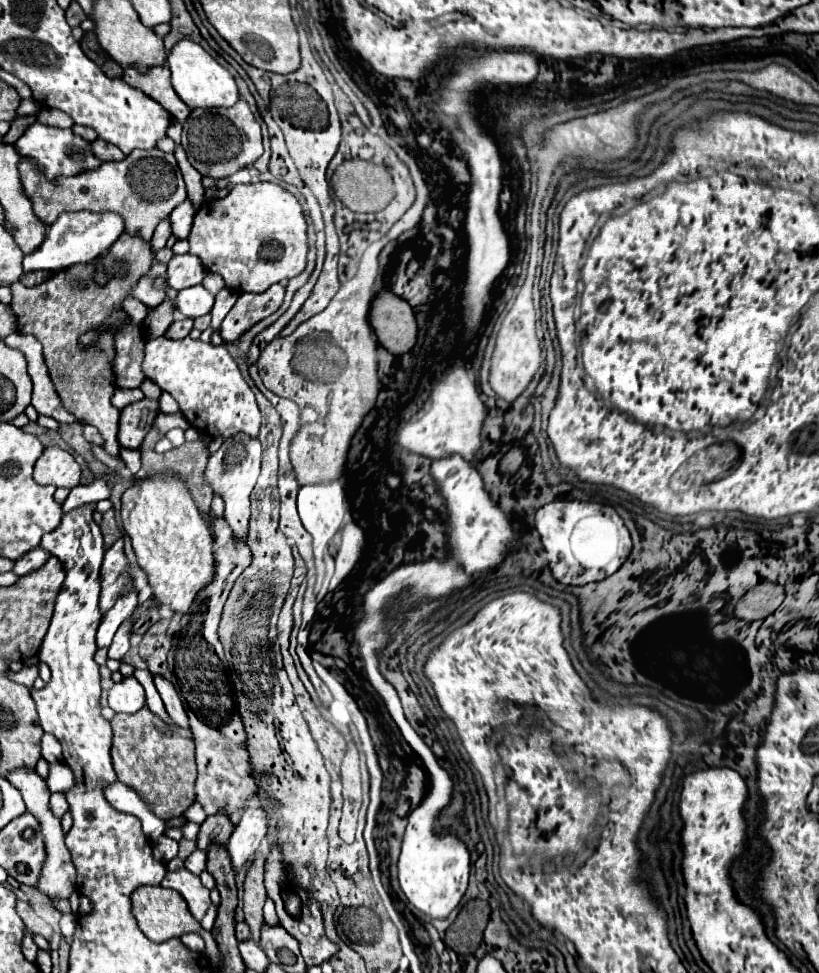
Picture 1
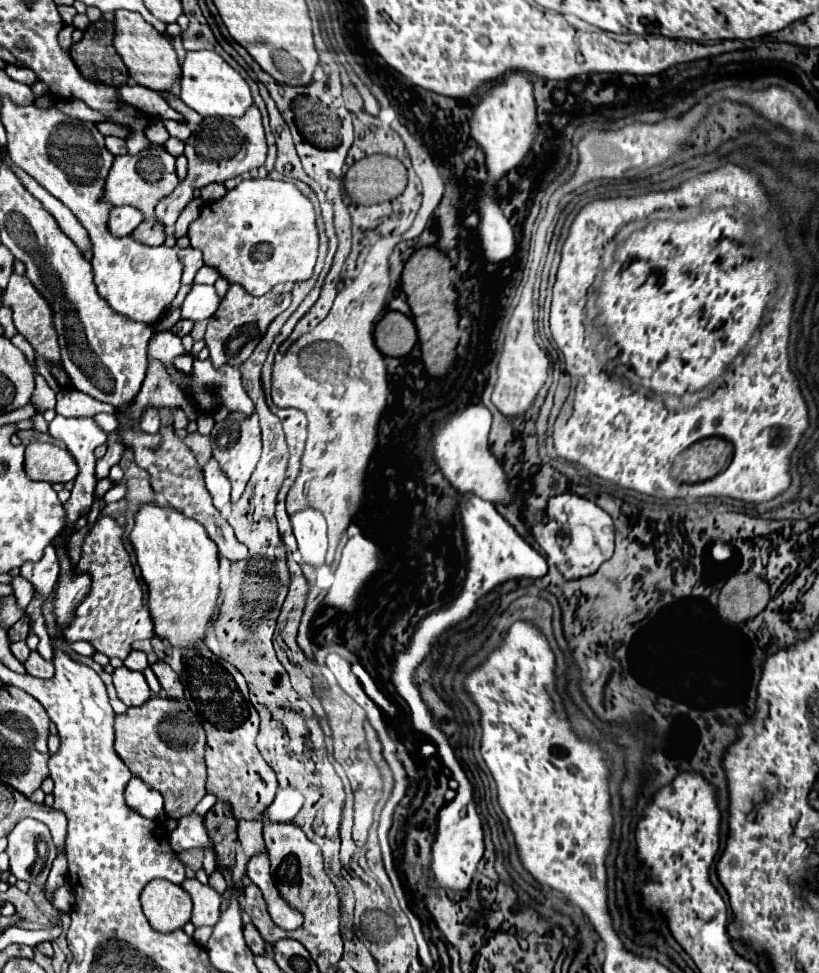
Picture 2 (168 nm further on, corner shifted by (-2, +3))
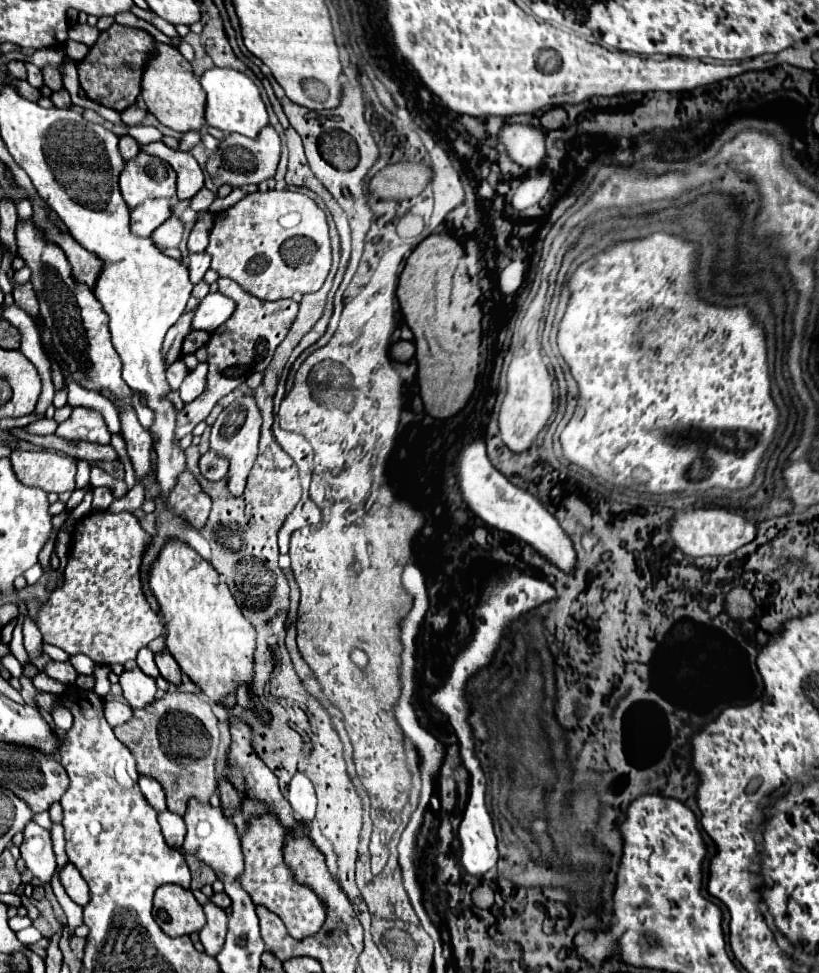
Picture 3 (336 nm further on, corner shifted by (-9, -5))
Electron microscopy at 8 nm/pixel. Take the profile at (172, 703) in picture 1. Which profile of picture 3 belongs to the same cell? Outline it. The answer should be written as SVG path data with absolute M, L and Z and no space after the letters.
M163 651L159 655L155 655L157 667L161 671L161 677L165 681L169 681L171 685L179 685L181 683L181 669L177 665L177 661L173 659L173 655L169 655L169 651Z

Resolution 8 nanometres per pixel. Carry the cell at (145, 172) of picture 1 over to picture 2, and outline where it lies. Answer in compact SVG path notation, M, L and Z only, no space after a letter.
M148 147L138 155L116 157L106 177L102 201L112 203L114 207L122 207L122 205L138 207L138 211L142 211L144 215L144 221L150 221L154 217L154 207L160 203L160 199L170 195L170 191L174 191L174 187L178 187L180 183L174 163L176 159L166 149L158 149L158 147Z

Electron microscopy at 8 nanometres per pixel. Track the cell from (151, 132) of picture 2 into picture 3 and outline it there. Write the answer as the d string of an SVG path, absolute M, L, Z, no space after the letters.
M137 125L129 129L129 135L133 135L133 139L143 147L145 143L153 143L153 141L161 141L161 133L155 127L145 127L145 125Z

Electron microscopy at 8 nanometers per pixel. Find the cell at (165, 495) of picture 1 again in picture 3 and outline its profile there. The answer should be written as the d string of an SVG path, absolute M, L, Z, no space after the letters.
M171 539L159 553L149 583L167 621L167 651L175 657L181 671L217 703L223 703L229 695L235 695L239 687L245 687L249 697L253 697L251 711L269 723L269 711L257 703L253 691L255 627L243 617L229 587L221 581L211 563L189 545Z

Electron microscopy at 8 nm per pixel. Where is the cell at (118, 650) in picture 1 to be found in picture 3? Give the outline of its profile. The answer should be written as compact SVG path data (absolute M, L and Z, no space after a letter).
M107 509L91 511L89 515L81 517L77 521L77 531L73 531L71 535L71 553L67 557L65 583L49 595L49 599L39 607L37 615L33 617L35 625L43 633L43 641L67 651L69 655L85 653L97 665L113 665L135 659L141 647L147 647L155 637L159 637L165 627L157 613L149 607L139 577L141 559L149 543L151 537L129 513L111 513Z

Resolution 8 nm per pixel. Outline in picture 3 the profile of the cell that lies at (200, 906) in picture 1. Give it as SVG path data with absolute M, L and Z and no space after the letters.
M211 901L205 905L205 915L207 915L207 925L199 931L201 943L209 957L217 957L227 935L227 915L223 909L213 905Z

